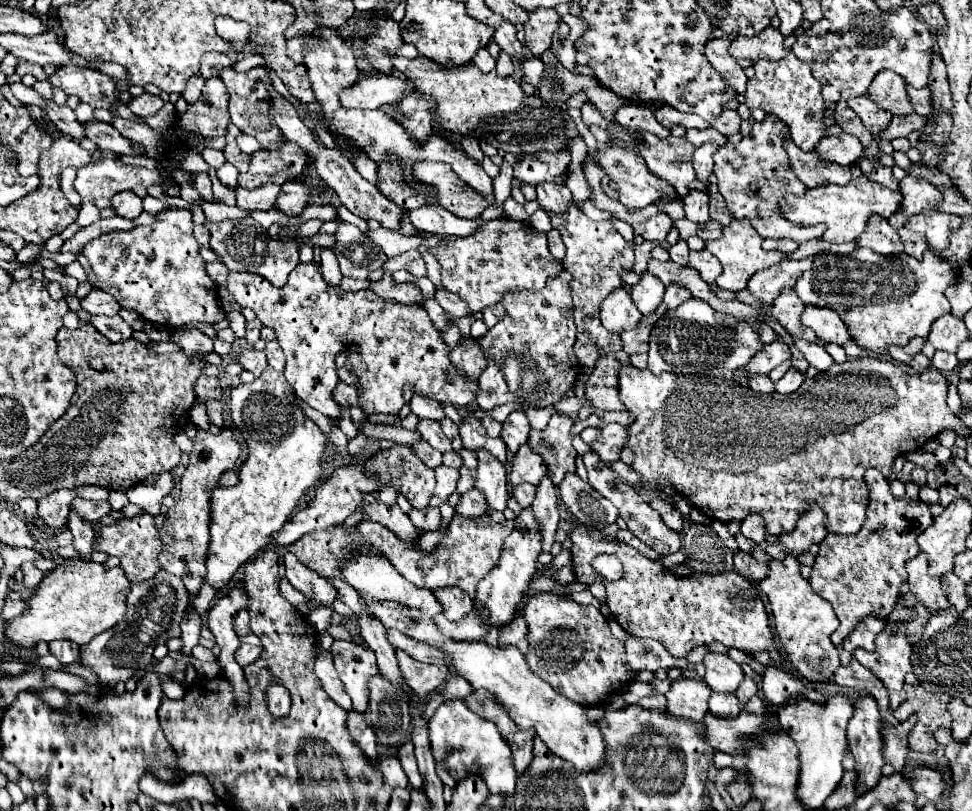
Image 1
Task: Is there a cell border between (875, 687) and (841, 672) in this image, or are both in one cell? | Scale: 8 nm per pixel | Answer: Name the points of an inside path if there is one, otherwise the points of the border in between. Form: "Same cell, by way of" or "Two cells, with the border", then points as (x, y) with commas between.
Same cell, by way of (854, 682)

